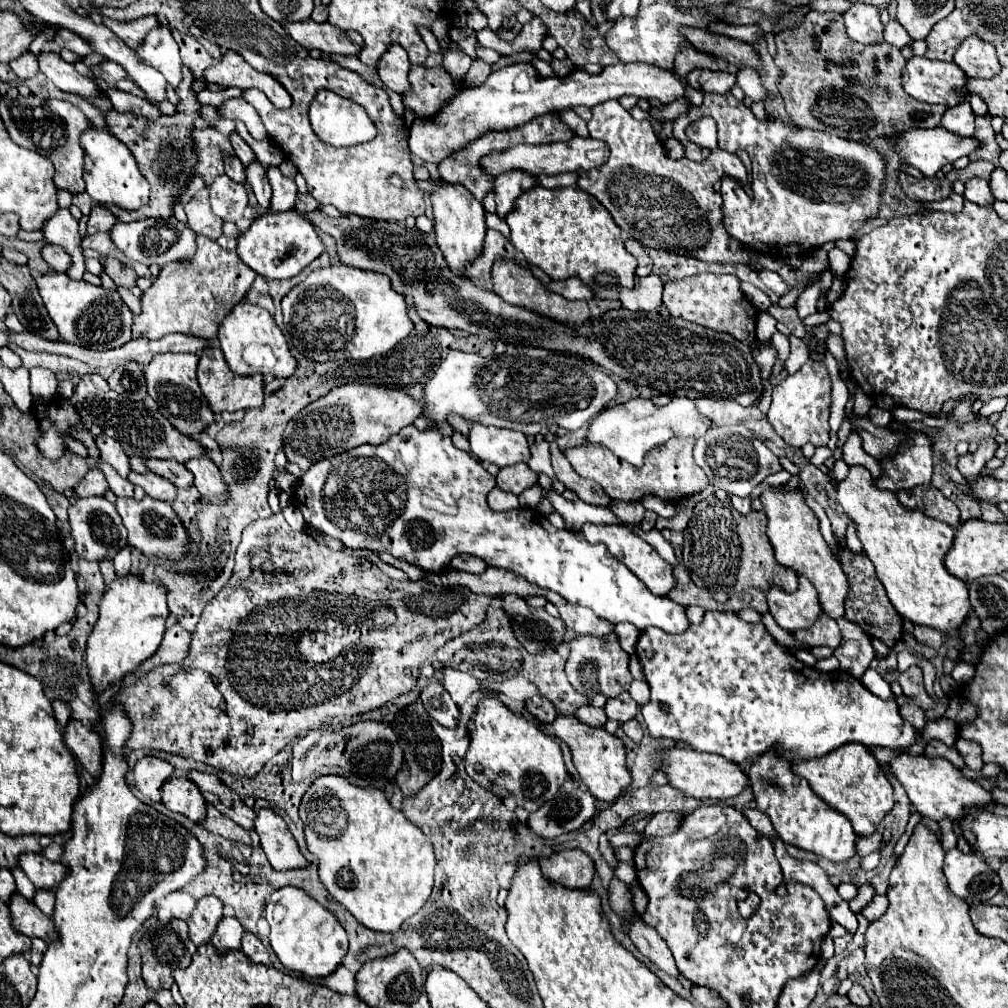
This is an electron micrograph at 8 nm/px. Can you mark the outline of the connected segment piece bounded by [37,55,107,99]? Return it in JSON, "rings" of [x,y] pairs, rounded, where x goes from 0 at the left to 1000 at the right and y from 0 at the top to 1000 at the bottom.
{"rings":[[[39,55],[37,61],[41,72],[45,72],[45,76],[53,80],[53,84],[57,84],[61,90],[78,94],[82,98],[106,98],[106,92],[100,90],[92,78],[76,72],[74,66],[64,63],[59,55]]]}

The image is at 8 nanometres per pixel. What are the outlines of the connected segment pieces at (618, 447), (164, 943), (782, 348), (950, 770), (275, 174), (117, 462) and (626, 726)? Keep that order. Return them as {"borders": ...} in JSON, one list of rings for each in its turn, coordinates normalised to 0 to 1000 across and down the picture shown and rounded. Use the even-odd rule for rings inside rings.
{"borders":[[[[668,394],[664,402],[652,404],[644,396],[626,396],[618,402],[606,404],[590,414],[584,424],[584,439],[596,439],[614,455],[626,459],[630,465],[638,463],[642,449],[654,441],[660,441],[664,436],[693,436],[707,424],[707,418],[693,410],[688,396]]],[[[170,912],[170,914],[158,914],[156,918],[148,920],[148,924],[140,930],[138,934],[138,945],[142,951],[142,971],[146,975],[146,979],[150,979],[152,983],[156,981],[168,981],[174,973],[172,973],[172,963],[178,959],[186,959],[189,955],[191,945],[195,943],[195,939],[189,936],[188,928],[186,928],[186,916],[180,912]]],[[[767,332],[767,336],[765,336],[763,342],[767,342],[767,344],[771,346],[773,356],[781,356],[781,354],[783,354],[783,338],[781,338],[779,334],[771,334],[771,332]]],[[[892,747],[884,751],[880,757],[880,765],[896,779],[900,785],[906,801],[910,807],[914,807],[918,813],[934,814],[936,811],[941,813],[953,813],[961,803],[977,801],[983,797],[983,787],[971,781],[967,775],[953,769],[951,763],[947,763],[939,753],[928,751],[922,753],[920,749],[904,749],[904,747]]],[[[273,166],[265,168],[265,176],[267,176],[267,182],[271,184],[271,193],[269,193],[267,209],[275,211],[275,209],[287,209],[287,207],[291,207],[293,195],[295,195],[295,184],[293,184],[293,180],[281,176],[279,170],[273,168]]],[[[98,432],[94,436],[98,447],[100,447],[100,455],[104,459],[108,459],[120,473],[126,475],[130,463],[128,463],[128,453],[124,451],[124,447],[118,443],[118,439],[114,439],[114,436],[106,434],[106,432]]],[[[626,713],[624,717],[618,717],[616,719],[616,723],[620,725],[620,729],[624,731],[624,733],[628,733],[630,737],[634,737],[636,735],[636,731],[638,731],[638,723],[636,723],[636,719],[630,715],[630,713]]]]}

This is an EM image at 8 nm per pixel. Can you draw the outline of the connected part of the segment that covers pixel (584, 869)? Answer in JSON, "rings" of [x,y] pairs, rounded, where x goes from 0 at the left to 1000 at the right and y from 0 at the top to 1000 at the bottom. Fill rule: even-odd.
{"rings":[[[572,842],[535,850],[535,860],[541,872],[555,876],[563,882],[582,882],[590,868],[588,854]]]}

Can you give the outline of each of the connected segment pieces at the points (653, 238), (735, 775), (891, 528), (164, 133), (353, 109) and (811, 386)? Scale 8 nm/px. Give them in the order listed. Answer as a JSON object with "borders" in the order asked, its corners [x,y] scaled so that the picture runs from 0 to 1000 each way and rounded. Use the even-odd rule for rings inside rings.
{"borders":[[[[612,98],[588,106],[586,112],[586,120],[582,122],[584,136],[600,140],[606,152],[594,168],[574,170],[572,186],[588,193],[606,211],[616,229],[638,245],[660,247],[701,261],[725,261],[725,233],[717,225],[717,199],[707,184],[721,172],[743,174],[743,170],[731,154],[713,150],[709,119],[696,116],[681,129],[687,141],[706,149],[701,160],[689,162],[684,158],[666,158],[644,120],[630,120]]],[[[664,741],[658,743],[658,753],[654,765],[662,771],[664,779],[678,785],[684,791],[689,793],[723,793],[733,789],[741,779],[741,769],[735,767],[735,763],[725,757],[723,753],[717,753],[715,749],[695,747],[686,741]]],[[[846,461],[840,475],[834,477],[830,483],[830,497],[834,499],[838,509],[848,517],[850,531],[856,539],[860,553],[868,561],[870,572],[876,578],[884,600],[890,604],[894,612],[902,614],[906,620],[924,622],[936,628],[938,632],[953,632],[953,622],[961,612],[961,608],[965,606],[965,602],[961,598],[959,580],[949,572],[945,572],[938,563],[938,551],[945,543],[947,525],[936,519],[930,519],[928,515],[916,511],[914,507],[904,507],[894,503],[894,499],[888,495],[888,489],[868,487],[868,483],[864,483],[864,475],[866,475],[864,469],[856,461]]],[[[182,68],[182,80],[176,86],[176,94],[180,98],[180,102],[176,104],[176,114],[172,118],[166,118],[164,114],[156,120],[156,122],[148,122],[144,118],[136,118],[130,112],[116,112],[114,108],[108,108],[106,114],[106,122],[110,132],[120,138],[128,150],[134,154],[138,168],[144,172],[148,184],[150,184],[150,199],[146,205],[142,205],[142,209],[118,209],[118,205],[112,205],[112,213],[116,215],[116,219],[120,221],[130,221],[130,219],[140,219],[144,215],[154,215],[154,217],[164,217],[170,213],[170,205],[174,201],[174,195],[186,186],[186,180],[189,176],[189,168],[193,164],[193,154],[191,150],[188,150],[188,130],[189,130],[189,122],[191,118],[195,118],[197,112],[197,102],[193,98],[193,92],[189,90],[193,78],[189,78],[189,70]]],[[[316,88],[309,108],[307,108],[307,116],[309,116],[309,126],[314,132],[314,136],[330,146],[344,146],[344,144],[354,144],[360,140],[368,140],[372,136],[372,124],[368,120],[368,116],[364,114],[364,110],[344,98],[336,98],[336,94],[324,90],[324,88]]],[[[803,356],[793,368],[781,372],[771,384],[767,384],[767,398],[761,410],[767,426],[779,436],[779,439],[797,443],[805,439],[816,441],[816,432],[822,432],[822,410],[824,410],[824,376],[816,358]]]]}

